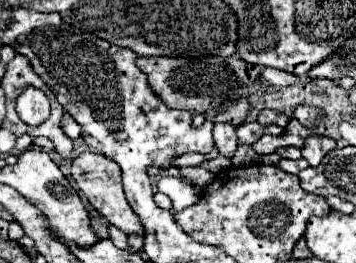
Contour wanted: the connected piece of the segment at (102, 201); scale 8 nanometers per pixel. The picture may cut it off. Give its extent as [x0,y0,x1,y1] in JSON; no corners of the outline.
[71,152,143,234]

